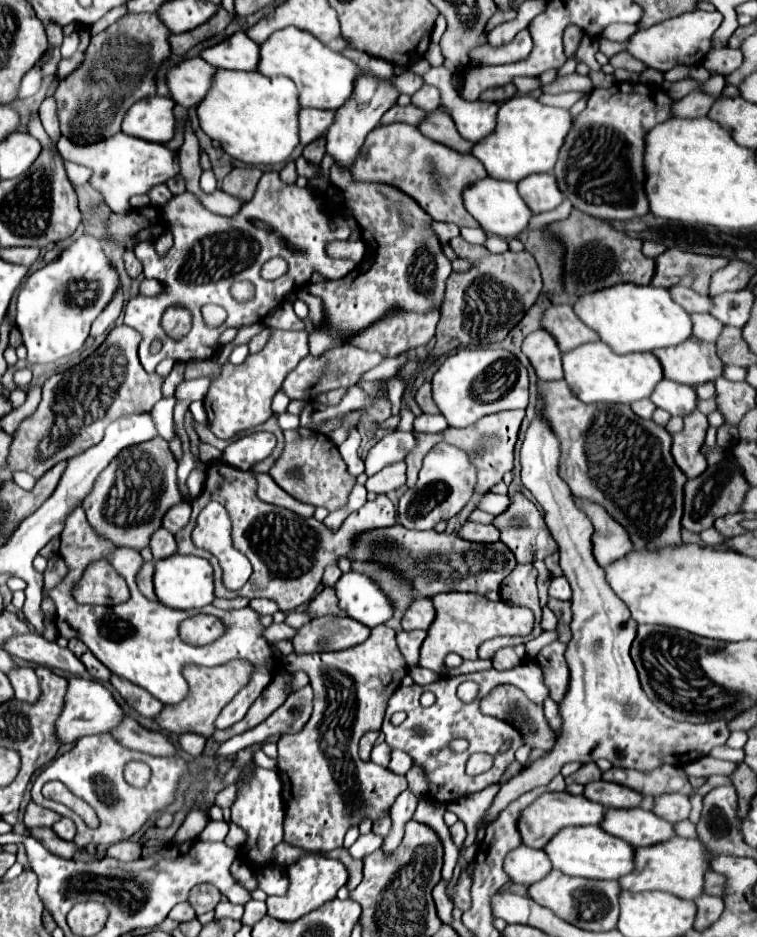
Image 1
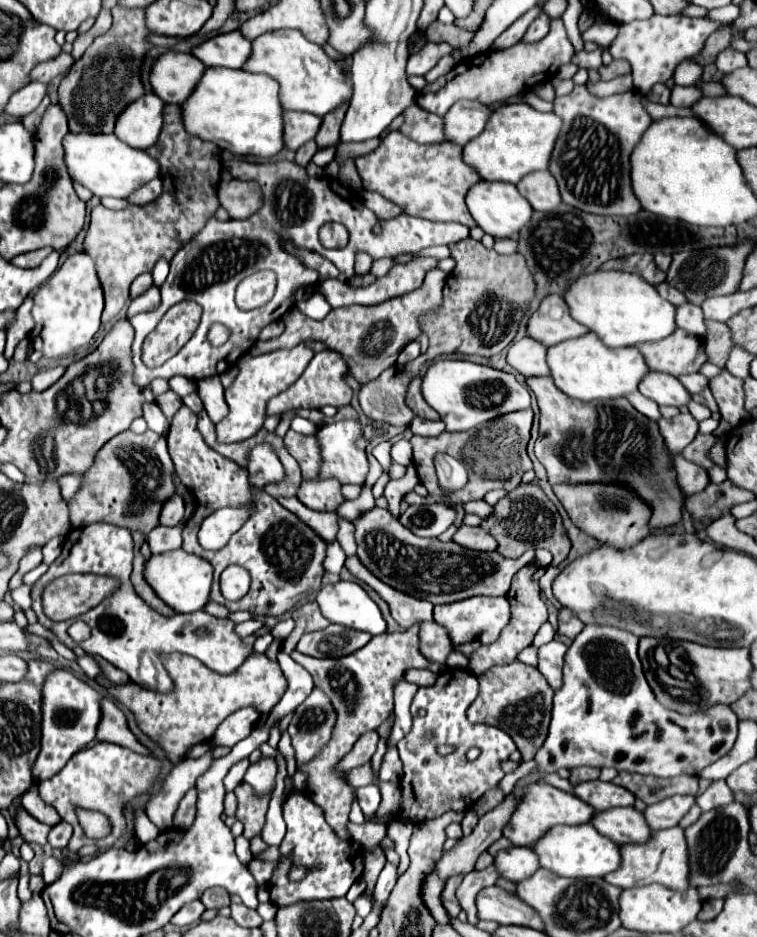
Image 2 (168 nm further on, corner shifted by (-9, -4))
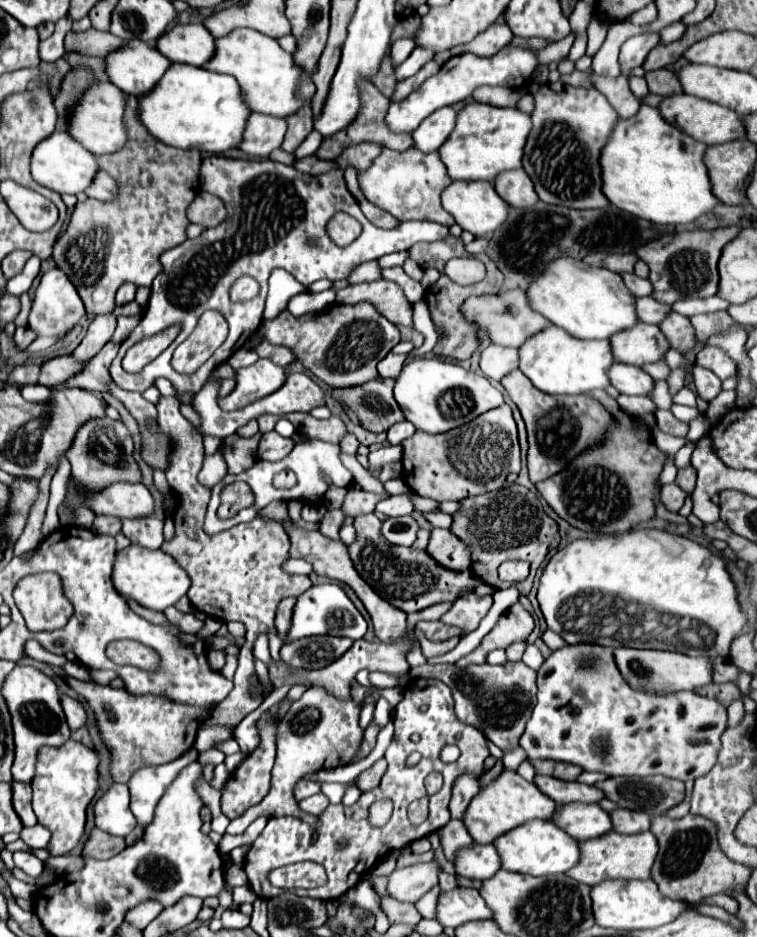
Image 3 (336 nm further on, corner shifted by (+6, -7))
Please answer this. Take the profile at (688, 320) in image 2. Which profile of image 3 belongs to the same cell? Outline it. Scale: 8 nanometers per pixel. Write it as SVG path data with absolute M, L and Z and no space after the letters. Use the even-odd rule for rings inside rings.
M641 297L637 299L637 315L641 317L641 321L651 323L651 325L661 325L663 319L673 311L671 305L655 301L653 297Z

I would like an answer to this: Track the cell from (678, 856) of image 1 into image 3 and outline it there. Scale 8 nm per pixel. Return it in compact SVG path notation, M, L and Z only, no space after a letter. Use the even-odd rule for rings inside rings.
M607 833L605 837L597 837L593 841L583 841L581 845L581 865L571 869L567 875L585 885L597 885L607 879L651 879L651 869L659 851L659 843L653 833L635 833L635 835L621 835L621 833Z

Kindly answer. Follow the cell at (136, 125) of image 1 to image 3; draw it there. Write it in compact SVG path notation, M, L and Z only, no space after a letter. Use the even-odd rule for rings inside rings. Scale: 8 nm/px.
M101 81L97 89L89 89L85 97L81 97L81 105L77 105L77 113L73 113L73 129L67 129L81 141L81 145L89 147L91 153L105 155L105 153L115 153L125 147L127 143L127 127L125 127L125 103L127 97L121 89L117 89L109 81Z

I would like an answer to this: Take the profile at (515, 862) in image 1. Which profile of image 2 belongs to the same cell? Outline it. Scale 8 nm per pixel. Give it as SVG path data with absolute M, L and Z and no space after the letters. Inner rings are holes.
M518 846L500 850L500 854L494 856L494 866L502 878L512 880L512 882L520 882L520 880L532 876L540 868L534 850L518 848Z

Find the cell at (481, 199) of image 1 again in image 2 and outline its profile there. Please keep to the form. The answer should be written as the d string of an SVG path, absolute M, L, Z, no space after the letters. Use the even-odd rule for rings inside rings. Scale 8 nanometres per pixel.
M478 182L468 190L466 206L476 224L494 238L514 238L532 216L532 206L528 204L528 200L524 200L514 184L506 182Z

